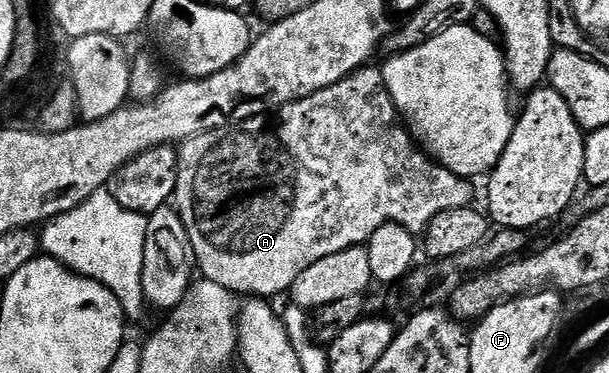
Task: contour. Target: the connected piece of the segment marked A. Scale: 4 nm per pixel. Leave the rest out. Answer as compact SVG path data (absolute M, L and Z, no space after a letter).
M361 67L341 82L325 90L317 90L317 94L309 98L301 98L297 102L286 104L274 114L254 116L239 124L209 130L191 140L182 141L177 152L178 176L173 204L183 220L188 238L191 239L198 271L206 279L225 286L233 294L248 292L246 295L251 298L272 298L271 296L279 296L282 292L284 295L290 293L298 276L308 270L309 266L329 255L366 245L372 234L383 224L399 224L412 234L419 234L426 229L430 220L442 211L466 208L472 203L475 188L471 184L474 183L470 179L453 174L417 147L410 131L404 127L397 115L396 106L387 92L387 83L383 81L382 71L378 67L371 67Z

